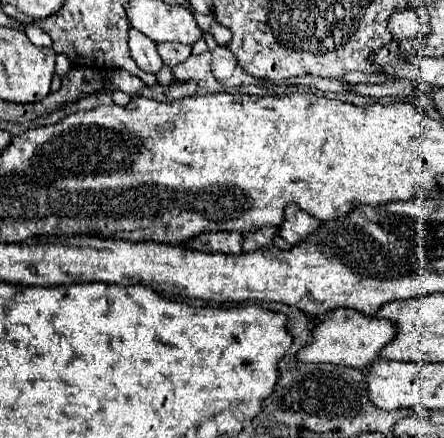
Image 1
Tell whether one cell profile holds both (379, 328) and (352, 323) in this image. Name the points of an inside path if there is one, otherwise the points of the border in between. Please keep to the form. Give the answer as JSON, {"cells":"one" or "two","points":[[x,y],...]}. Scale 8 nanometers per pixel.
{"cells":"one","points":[[369,333],[365,325]]}

